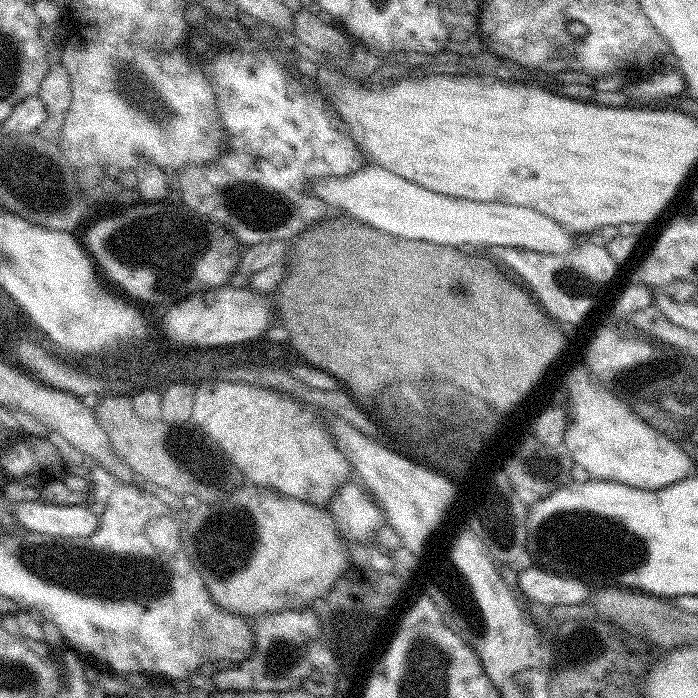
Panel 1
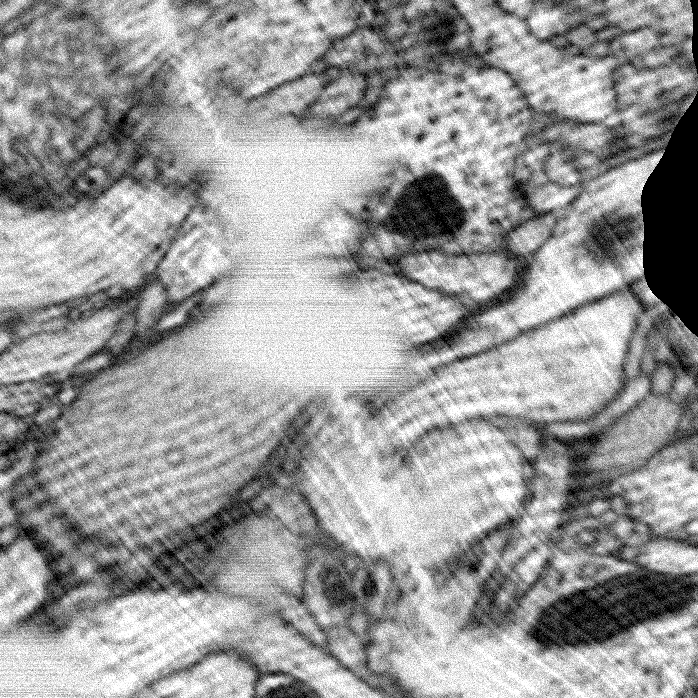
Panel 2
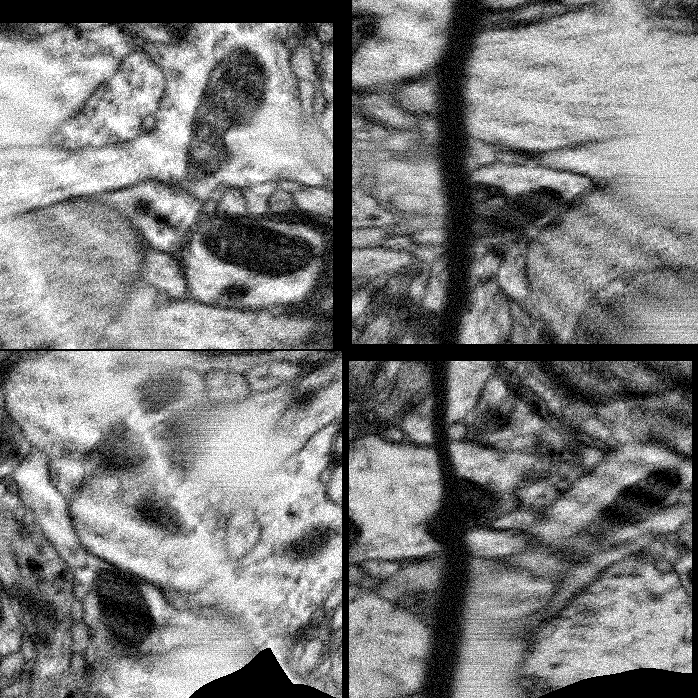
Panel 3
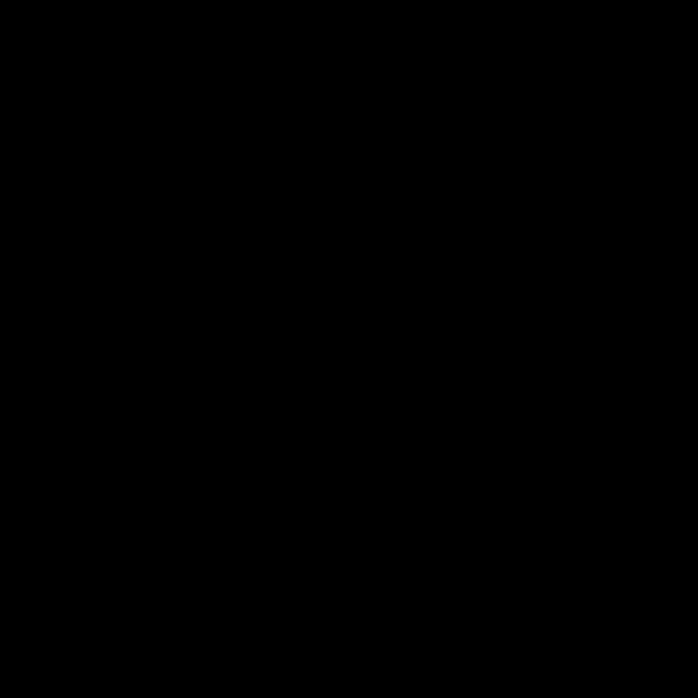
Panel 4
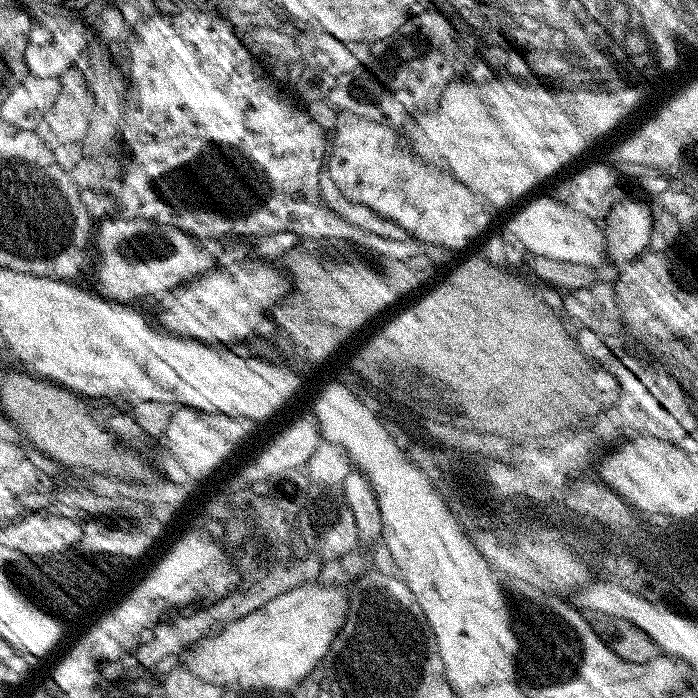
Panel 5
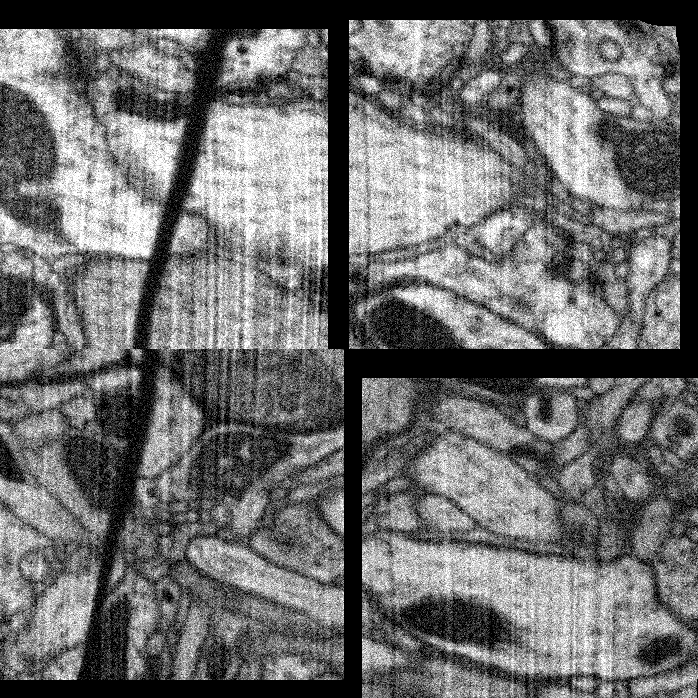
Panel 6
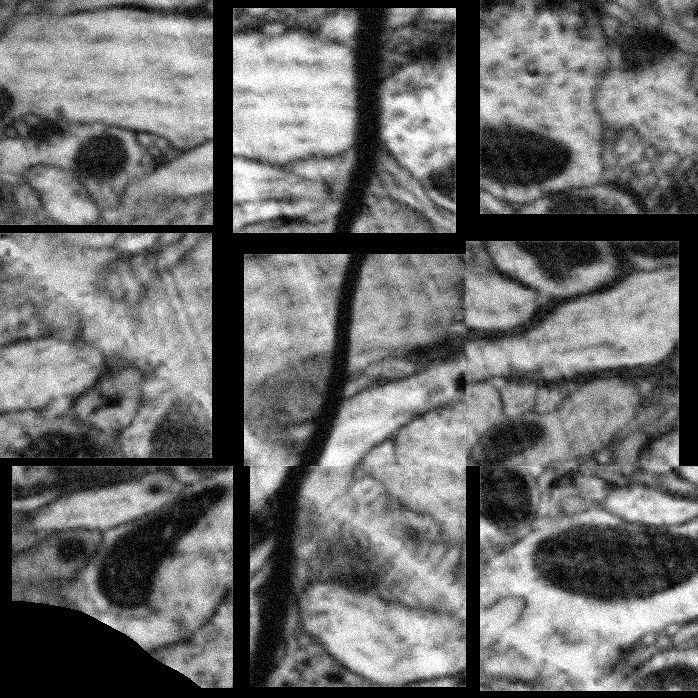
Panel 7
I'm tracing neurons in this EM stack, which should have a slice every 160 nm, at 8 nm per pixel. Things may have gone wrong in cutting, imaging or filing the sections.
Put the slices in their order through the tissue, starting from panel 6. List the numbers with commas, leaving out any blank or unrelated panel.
6, 3, 1, 7, 5, 2

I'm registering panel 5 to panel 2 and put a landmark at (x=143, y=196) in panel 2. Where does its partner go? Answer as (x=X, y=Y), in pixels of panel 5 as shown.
(x=499, y=123)

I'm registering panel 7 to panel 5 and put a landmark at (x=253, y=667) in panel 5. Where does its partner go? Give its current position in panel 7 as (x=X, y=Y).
(x=372, y=650)

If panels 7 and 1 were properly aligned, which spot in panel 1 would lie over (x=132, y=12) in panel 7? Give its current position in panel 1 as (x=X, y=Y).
(x=677, y=121)

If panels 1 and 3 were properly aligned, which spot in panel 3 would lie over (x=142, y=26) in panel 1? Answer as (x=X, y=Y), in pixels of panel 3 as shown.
(x=221, y=37)

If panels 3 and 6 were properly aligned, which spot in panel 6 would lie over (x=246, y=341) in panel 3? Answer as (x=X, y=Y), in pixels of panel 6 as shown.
(x=30, y=349)

